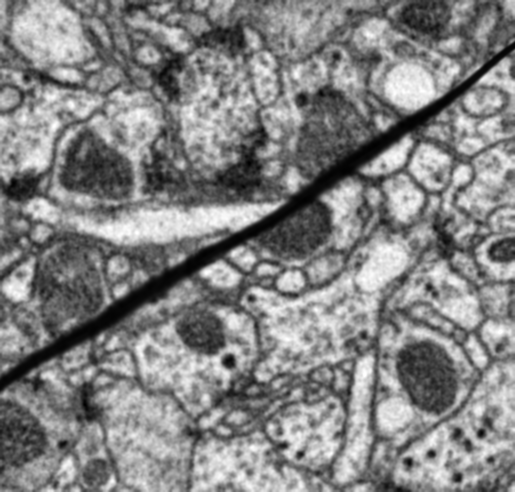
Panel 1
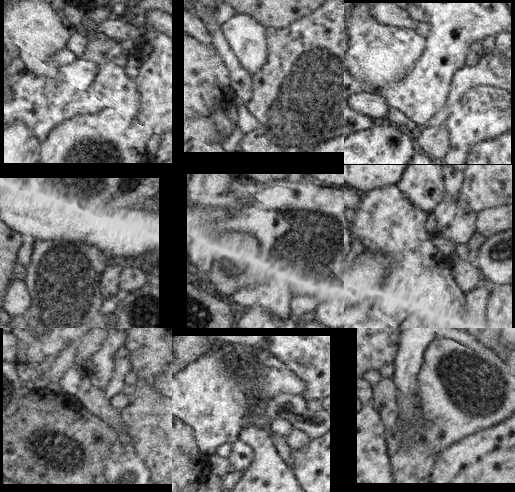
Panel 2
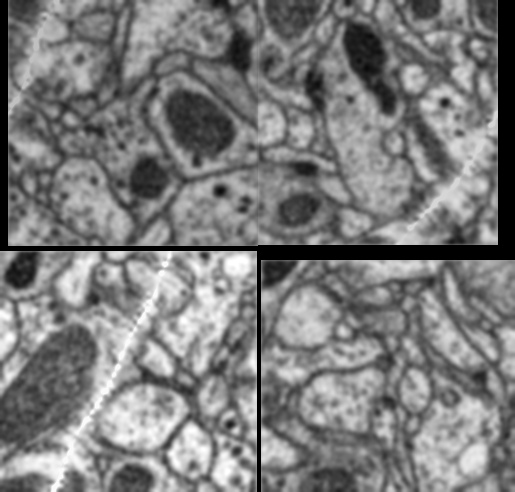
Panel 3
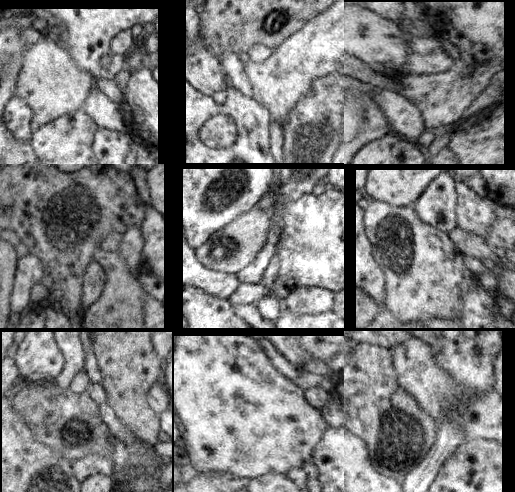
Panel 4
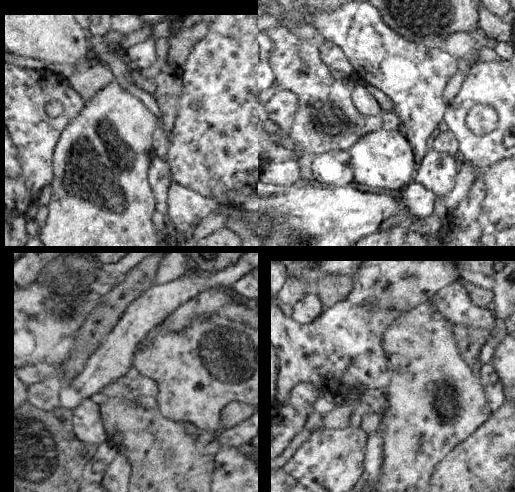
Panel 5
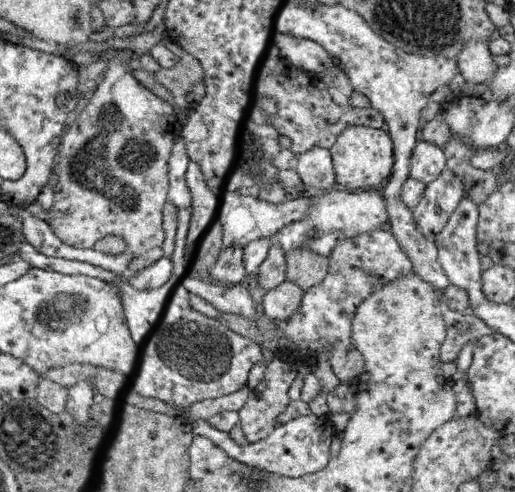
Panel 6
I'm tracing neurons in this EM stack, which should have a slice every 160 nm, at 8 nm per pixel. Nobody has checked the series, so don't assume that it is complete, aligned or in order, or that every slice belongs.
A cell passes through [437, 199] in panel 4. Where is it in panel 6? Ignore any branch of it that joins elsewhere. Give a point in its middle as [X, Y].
[427, 161]

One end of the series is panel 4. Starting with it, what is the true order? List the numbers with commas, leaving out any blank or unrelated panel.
4, 3, 2, 1, 5, 6

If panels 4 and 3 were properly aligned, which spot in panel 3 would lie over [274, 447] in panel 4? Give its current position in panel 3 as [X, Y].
[15, 172]

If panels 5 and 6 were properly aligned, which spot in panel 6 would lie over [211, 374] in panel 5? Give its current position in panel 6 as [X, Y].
[181, 369]

